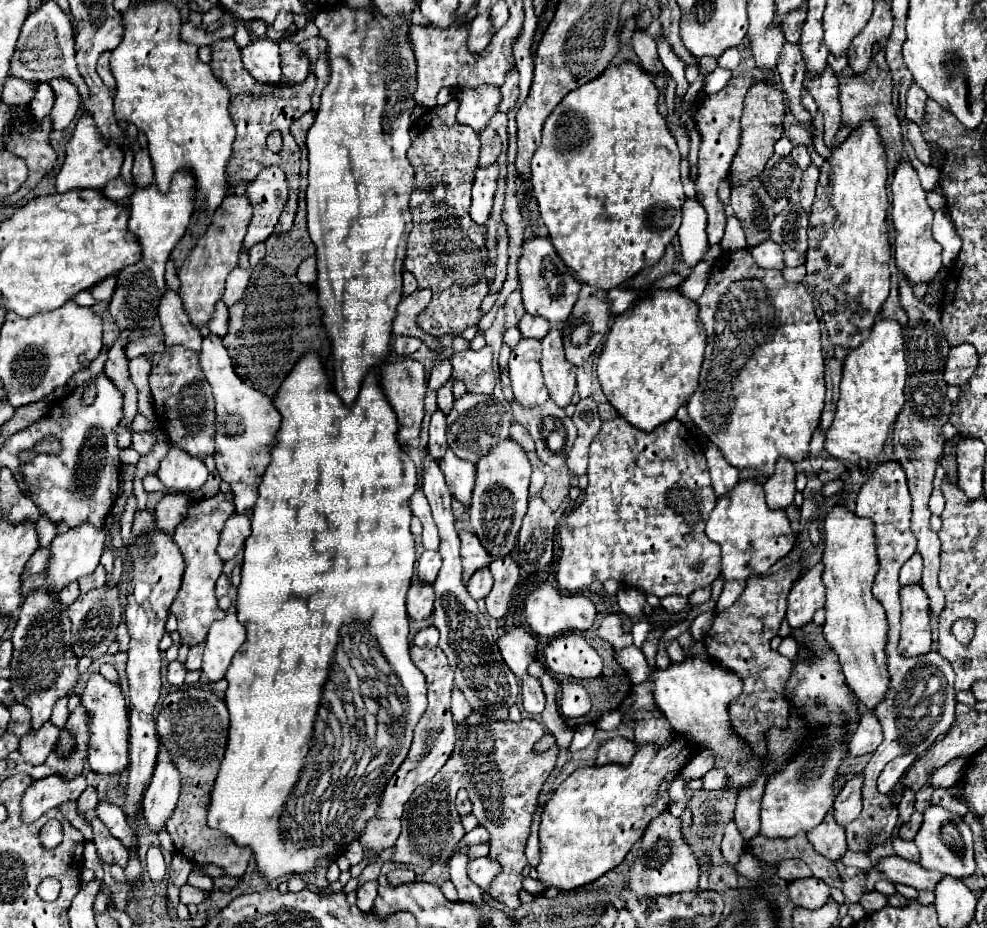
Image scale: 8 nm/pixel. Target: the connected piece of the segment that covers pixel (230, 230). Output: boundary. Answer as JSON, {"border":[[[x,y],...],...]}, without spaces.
{"border":[[[232,194],[226,196],[224,204],[216,208],[212,224],[208,226],[208,232],[190,250],[188,260],[178,270],[178,278],[180,278],[178,294],[182,298],[184,310],[194,328],[202,328],[210,322],[214,314],[214,306],[224,294],[226,276],[232,272],[232,268],[238,266],[238,254],[242,248],[242,240],[244,240],[250,216],[252,216],[252,206],[246,196],[232,196]]]}

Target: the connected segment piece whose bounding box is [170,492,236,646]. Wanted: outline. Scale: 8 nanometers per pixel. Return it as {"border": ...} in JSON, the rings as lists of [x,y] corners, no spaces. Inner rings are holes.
{"border":[[[218,492],[212,498],[194,502],[192,508],[188,510],[188,518],[174,530],[174,542],[180,548],[184,562],[186,562],[186,570],[182,576],[182,588],[176,594],[172,608],[170,608],[170,612],[178,618],[180,644],[196,646],[196,644],[204,642],[210,624],[214,620],[220,620],[226,616],[226,612],[222,612],[218,608],[218,600],[214,596],[214,584],[216,584],[218,576],[222,574],[222,564],[224,564],[216,554],[216,546],[218,546],[220,530],[222,530],[224,522],[234,512],[236,512],[236,508],[234,508],[232,492]]]}

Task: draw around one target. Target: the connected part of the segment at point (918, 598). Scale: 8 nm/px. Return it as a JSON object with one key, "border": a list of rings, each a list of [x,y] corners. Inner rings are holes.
{"border":[[[920,584],[902,586],[902,636],[898,652],[902,656],[922,656],[930,652],[932,630],[930,630],[930,610],[928,596]]]}

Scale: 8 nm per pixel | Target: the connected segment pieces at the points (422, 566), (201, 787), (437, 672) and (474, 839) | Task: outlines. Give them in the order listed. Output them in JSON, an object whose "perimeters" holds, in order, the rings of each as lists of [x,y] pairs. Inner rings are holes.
{"perimeters":[[[[426,550],[418,560],[418,578],[424,584],[434,584],[440,570],[440,554],[434,550]]],[[[182,688],[170,692],[164,698],[164,706],[162,712],[158,714],[156,726],[158,726],[160,742],[164,748],[168,748],[168,754],[172,756],[172,764],[176,764],[176,770],[180,772],[182,778],[178,806],[166,824],[174,848],[190,862],[220,866],[226,876],[234,876],[234,878],[244,876],[248,860],[252,856],[250,850],[238,848],[228,836],[206,826],[208,790],[212,788],[214,778],[218,774],[218,766],[224,756],[226,738],[228,738],[228,710],[224,700],[214,692],[200,688]]],[[[412,646],[410,656],[412,656],[416,668],[426,676],[428,708],[426,708],[424,716],[420,718],[420,722],[418,722],[418,726],[414,730],[414,742],[412,742],[412,748],[410,748],[406,760],[402,762],[398,772],[390,778],[388,786],[384,788],[376,818],[372,818],[368,822],[366,830],[360,836],[360,844],[364,848],[364,860],[370,860],[370,862],[374,862],[380,856],[382,850],[396,844],[398,834],[400,834],[400,818],[402,818],[404,804],[408,802],[410,794],[420,784],[428,782],[430,778],[434,778],[438,774],[438,770],[446,764],[446,760],[450,758],[450,754],[452,754],[452,750],[456,746],[456,728],[454,728],[452,714],[450,714],[450,694],[452,694],[453,689],[454,673],[452,668],[448,668],[444,652],[440,652],[440,648]]],[[[476,826],[474,830],[466,832],[466,836],[462,838],[460,845],[457,845],[456,849],[461,848],[463,845],[480,844],[480,842],[488,842],[488,840],[490,840],[488,832],[482,826]]]]}

